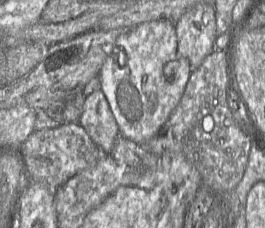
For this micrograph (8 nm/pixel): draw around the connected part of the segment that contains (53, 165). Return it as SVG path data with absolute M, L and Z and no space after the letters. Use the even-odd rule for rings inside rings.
M62 123L60 126L52 129L35 129L31 135L25 140L25 142L20 146L20 149L23 153L22 161L25 165L26 171L31 179L32 182L36 182L39 184L43 184L47 186L49 189L54 191L56 193L57 189L62 186L65 182L67 182L71 177L76 175L77 173L88 169L90 167L93 167L97 164L97 162L102 158L103 155L110 155L105 153L103 150L101 150L100 147L98 147L94 141L91 140L91 138L88 136L85 129L79 124L79 123Z

